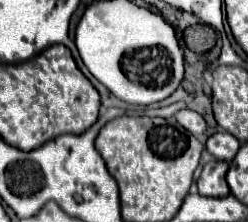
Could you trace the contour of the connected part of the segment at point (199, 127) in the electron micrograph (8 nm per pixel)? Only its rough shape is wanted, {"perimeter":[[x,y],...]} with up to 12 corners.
{"perimeter":[[191,109],[177,113],[177,121],[202,143],[207,131],[203,115]]}

